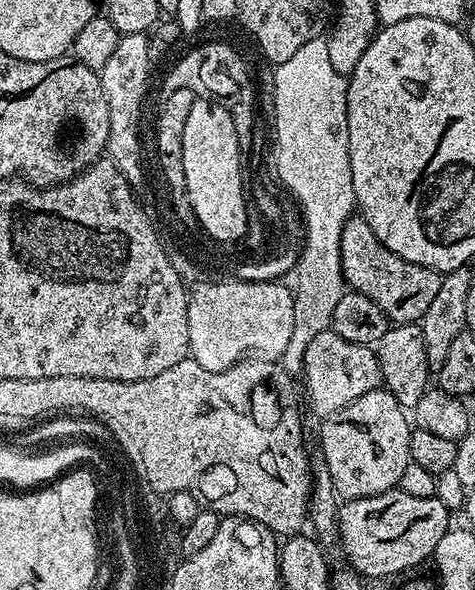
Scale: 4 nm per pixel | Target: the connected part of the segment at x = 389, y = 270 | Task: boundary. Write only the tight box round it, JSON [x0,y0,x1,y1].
[340,215,443,325]

